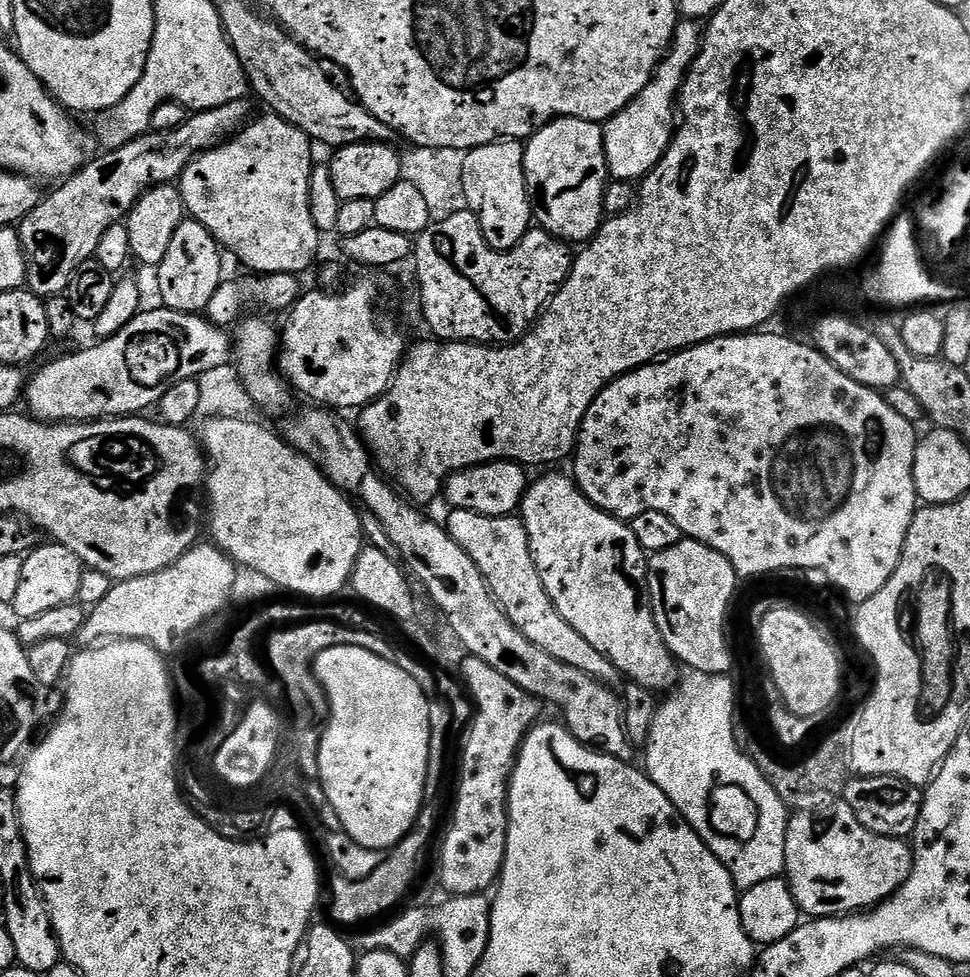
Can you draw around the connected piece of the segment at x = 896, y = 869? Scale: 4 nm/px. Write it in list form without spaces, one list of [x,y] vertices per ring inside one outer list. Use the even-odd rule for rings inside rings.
[[[842,798],[837,799],[837,804],[830,805],[825,812],[800,812],[797,816],[795,813],[788,821],[788,829],[786,830],[786,866],[784,867],[784,876],[788,882],[788,889],[794,894],[794,902],[800,907],[801,913],[803,913],[805,917],[823,918],[825,916],[846,916],[870,908],[875,908],[877,904],[881,904],[884,900],[889,900],[890,897],[907,882],[911,869],[912,849],[909,841],[895,836],[875,836],[873,832],[866,830],[866,826],[862,826],[862,822],[858,822],[858,818],[854,818],[854,810],[850,810],[850,806]]]

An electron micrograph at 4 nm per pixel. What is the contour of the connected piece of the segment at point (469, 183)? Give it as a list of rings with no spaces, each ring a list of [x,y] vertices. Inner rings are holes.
[[[505,138],[471,149],[462,166],[462,186],[466,190],[467,211],[478,218],[489,246],[499,252],[518,246],[534,224],[524,173],[524,144],[516,138]]]

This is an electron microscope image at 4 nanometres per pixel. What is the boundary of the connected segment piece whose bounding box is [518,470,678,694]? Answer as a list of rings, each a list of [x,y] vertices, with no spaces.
[[[552,470],[549,476],[540,476],[527,485],[524,498],[520,502],[518,515],[524,521],[524,529],[530,542],[530,550],[534,558],[534,566],[538,570],[538,578],[542,578],[542,586],[546,594],[550,594],[550,602],[610,662],[619,670],[621,677],[631,683],[648,688],[654,694],[664,694],[673,687],[672,667],[678,661],[666,646],[662,634],[656,625],[652,613],[652,601],[648,599],[646,573],[648,561],[642,546],[638,546],[638,538],[634,538],[631,527],[609,512],[594,506],[582,494],[575,479],[571,475]]]

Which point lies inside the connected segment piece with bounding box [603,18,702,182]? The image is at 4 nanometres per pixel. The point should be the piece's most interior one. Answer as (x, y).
(635, 140)

